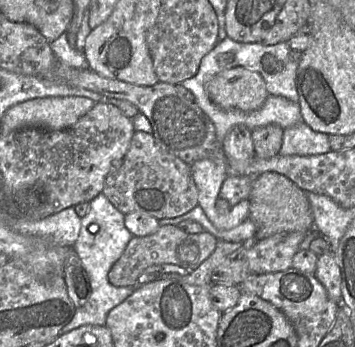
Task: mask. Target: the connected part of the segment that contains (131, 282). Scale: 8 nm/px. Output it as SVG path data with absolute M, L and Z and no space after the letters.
M185 220L177 225L161 225L150 235L132 237L121 257L110 269L108 281L115 287L135 287L145 269L161 264L173 264L193 271L214 252L217 243L218 239L196 221Z

